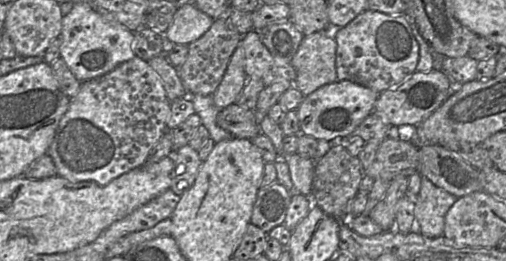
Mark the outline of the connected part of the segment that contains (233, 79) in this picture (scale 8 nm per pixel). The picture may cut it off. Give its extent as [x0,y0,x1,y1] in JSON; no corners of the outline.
[213,44,246,109]

